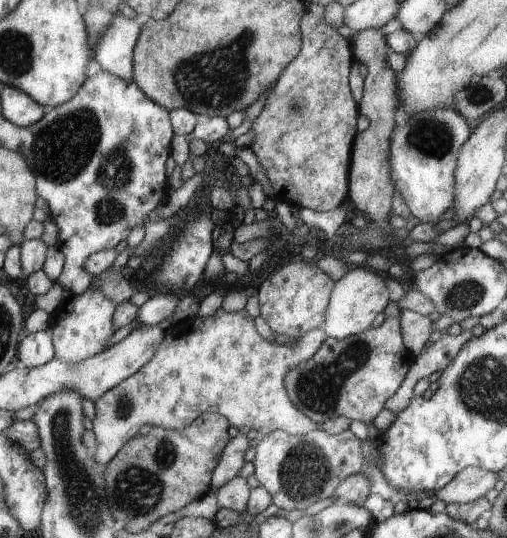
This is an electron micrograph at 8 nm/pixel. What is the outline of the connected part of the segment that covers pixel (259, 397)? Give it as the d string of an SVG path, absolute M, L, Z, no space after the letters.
M222 306L208 317L195 316L190 320L179 321L176 326L170 327L157 353L140 371L94 401L96 414L92 422L98 443L98 447L92 449L95 460L104 469L125 447L126 442L138 435L138 429L145 423L167 430L180 431L205 414L226 416L226 419L230 420L230 423L242 434L255 429L259 437L274 430L282 430L290 435L308 434L312 430L339 434L348 430L352 420L346 416L334 416L330 420L316 423L293 403L287 391L286 379L290 371L300 366L302 362L308 362L327 337L324 329L315 329L299 338L294 338L296 347L285 345L276 347L274 343L268 343L256 333L254 321L246 315L245 309L229 312Z

